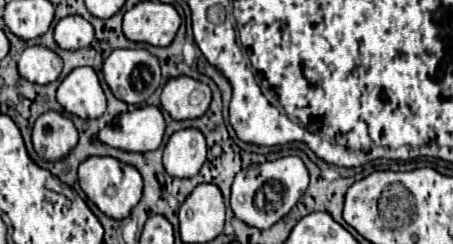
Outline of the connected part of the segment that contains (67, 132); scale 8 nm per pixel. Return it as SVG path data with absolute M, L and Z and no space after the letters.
M44 112L34 122L32 144L40 158L56 162L66 158L68 152L78 144L78 130L70 118L64 118L58 112Z

